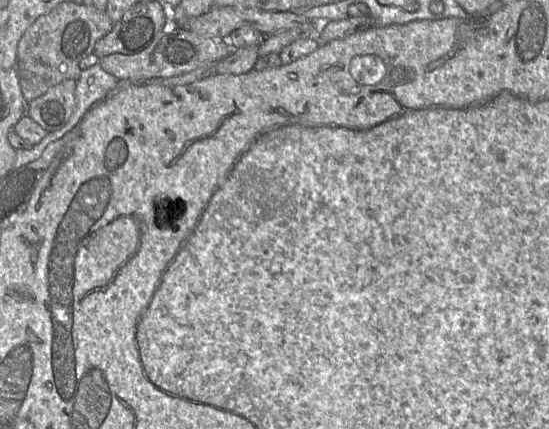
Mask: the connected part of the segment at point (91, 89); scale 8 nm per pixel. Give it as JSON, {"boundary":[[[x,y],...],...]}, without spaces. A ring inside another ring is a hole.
{"boundary":[[[99,61],[93,66],[81,70],[76,81],[76,106],[67,122],[69,124],[67,133],[78,126],[88,110],[115,90],[118,84],[119,80],[103,70]]]}

